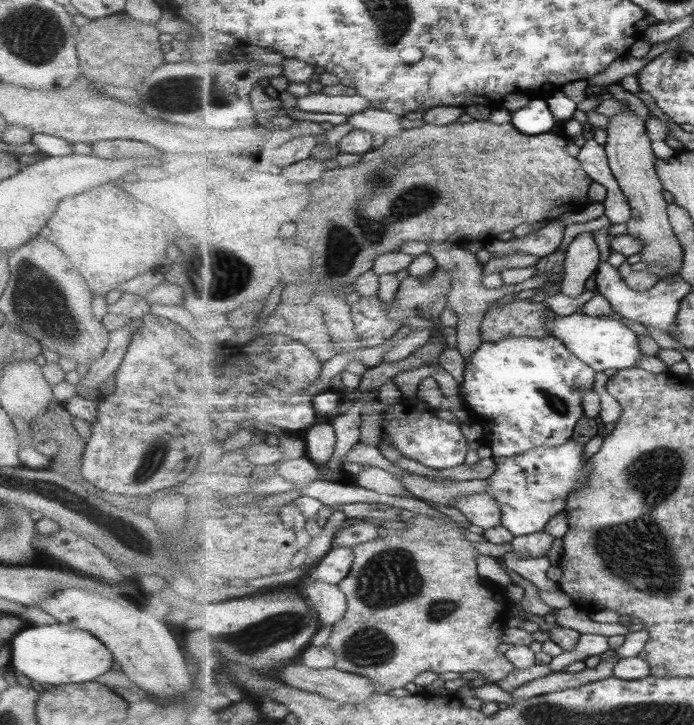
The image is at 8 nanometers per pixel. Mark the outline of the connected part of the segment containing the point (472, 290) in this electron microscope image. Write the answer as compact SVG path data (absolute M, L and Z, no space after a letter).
M430 241L429 253L437 258L441 269L446 269L453 278L453 287L449 294L449 307L453 308L459 316L456 344L468 360L473 352L483 343L482 325L487 314L494 307L493 304L504 297L511 297L523 290L542 288L549 281L549 276L534 276L522 284L506 284L502 288L486 288L482 283L484 278L484 265L478 260L476 253L462 246L451 245L448 241Z

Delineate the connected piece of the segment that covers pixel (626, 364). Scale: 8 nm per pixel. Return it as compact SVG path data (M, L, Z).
M580 312L567 317L558 315L553 322L553 336L562 339L574 354L593 366L597 372L604 372L608 368L634 368L638 358L644 355L641 351L641 336L630 330L624 322L612 319L611 316L604 319Z

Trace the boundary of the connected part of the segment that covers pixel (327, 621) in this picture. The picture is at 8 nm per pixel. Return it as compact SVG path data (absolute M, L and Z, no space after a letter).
M308 582L308 598L321 614L323 626L336 626L349 607L346 592L339 584Z

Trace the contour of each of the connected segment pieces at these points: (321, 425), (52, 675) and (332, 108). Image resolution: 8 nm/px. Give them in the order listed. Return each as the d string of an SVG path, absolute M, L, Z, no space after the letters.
M320 420L303 435L307 439L308 457L326 467L336 454L336 430L332 422Z
M58 623L34 628L26 626L14 634L8 644L12 648L8 667L38 684L58 686L96 681L101 674L111 670L115 662L108 648L93 634L67 624Z
M312 93L298 100L298 108L312 113L330 113L346 115L347 117L360 114L372 107L367 96L360 93L354 96L330 96L326 93Z

